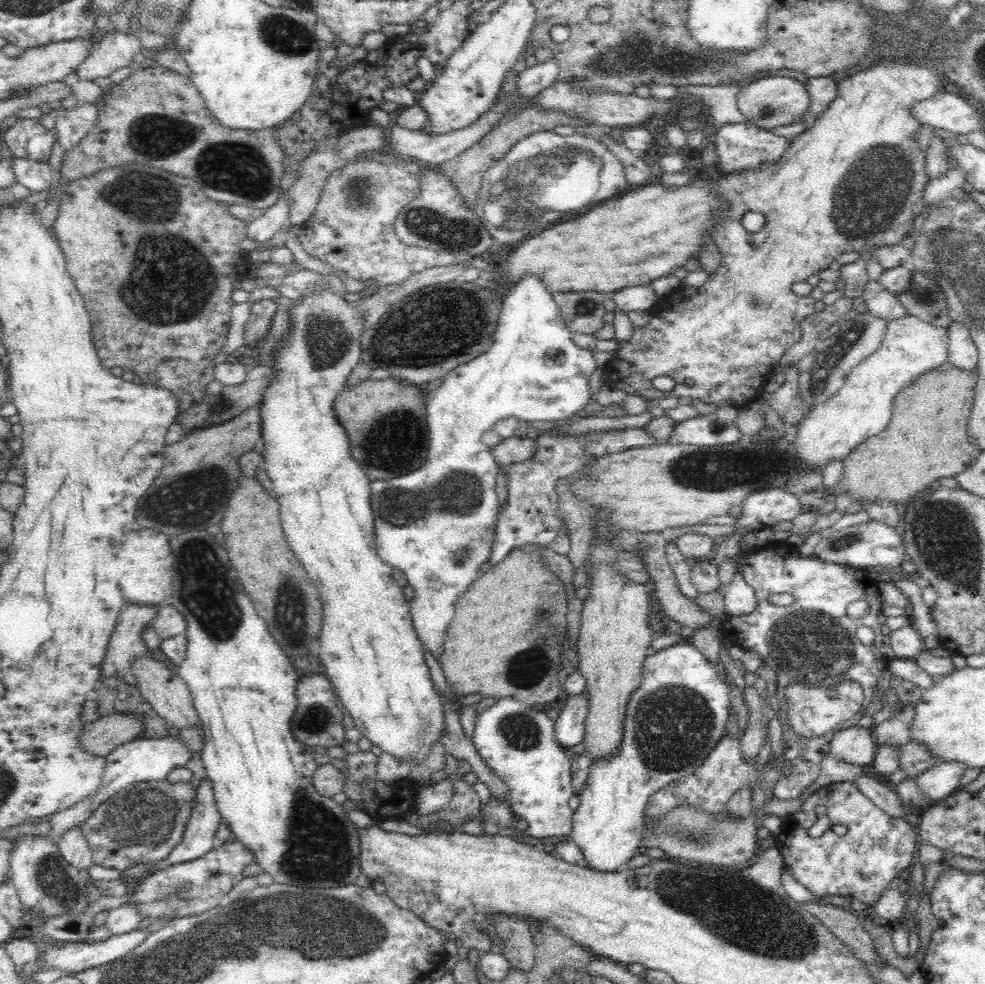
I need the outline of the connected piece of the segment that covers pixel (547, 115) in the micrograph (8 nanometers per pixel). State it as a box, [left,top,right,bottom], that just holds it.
[438,108,588,208]

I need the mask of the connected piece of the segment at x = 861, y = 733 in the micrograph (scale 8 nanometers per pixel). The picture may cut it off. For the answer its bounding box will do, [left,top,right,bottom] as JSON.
[829,724,876,766]

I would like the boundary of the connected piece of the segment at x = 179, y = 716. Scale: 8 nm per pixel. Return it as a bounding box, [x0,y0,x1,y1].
[128,655,200,730]

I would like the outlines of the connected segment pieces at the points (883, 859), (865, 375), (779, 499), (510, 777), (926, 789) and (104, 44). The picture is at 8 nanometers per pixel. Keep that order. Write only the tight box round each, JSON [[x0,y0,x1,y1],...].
[[776,781,918,911],[793,314,949,468],[737,487,805,532],[470,697,575,838],[919,760,969,802],[75,28,144,82]]

